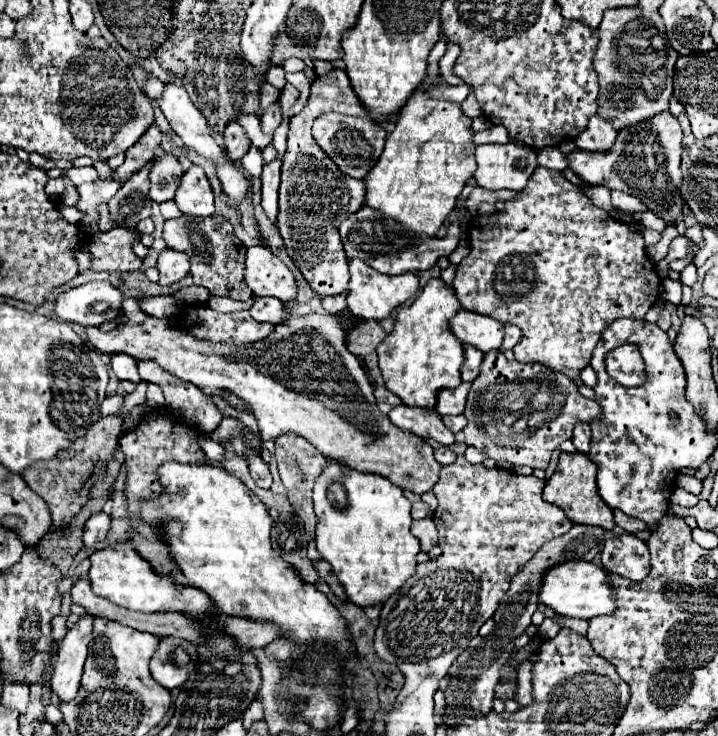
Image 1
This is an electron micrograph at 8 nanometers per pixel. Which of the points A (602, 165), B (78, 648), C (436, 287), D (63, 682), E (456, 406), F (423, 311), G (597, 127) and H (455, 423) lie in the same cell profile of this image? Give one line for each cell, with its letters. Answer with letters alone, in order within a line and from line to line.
A
B D
C F
E
G
H

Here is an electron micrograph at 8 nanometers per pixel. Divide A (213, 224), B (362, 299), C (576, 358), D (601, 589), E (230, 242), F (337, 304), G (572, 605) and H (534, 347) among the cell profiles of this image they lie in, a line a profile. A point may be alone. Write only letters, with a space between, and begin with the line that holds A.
A E
B
C H
D G
F

